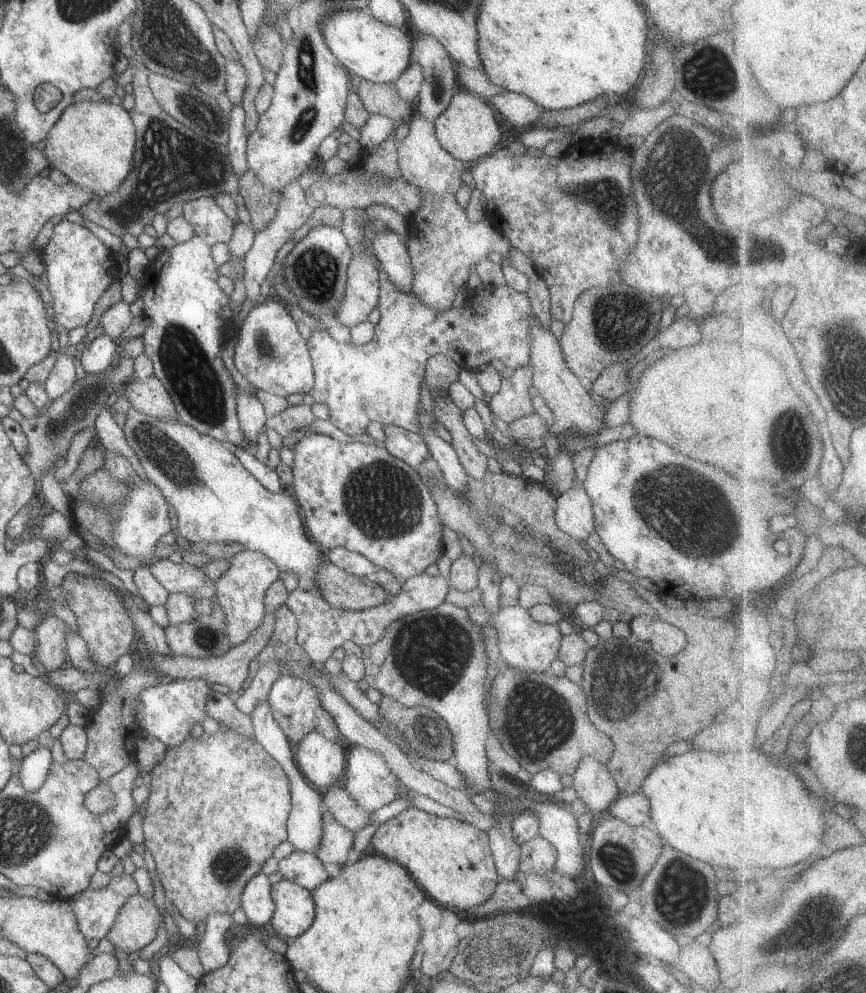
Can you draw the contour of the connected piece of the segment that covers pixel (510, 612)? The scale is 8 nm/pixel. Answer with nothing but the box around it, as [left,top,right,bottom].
[467,604,563,673]

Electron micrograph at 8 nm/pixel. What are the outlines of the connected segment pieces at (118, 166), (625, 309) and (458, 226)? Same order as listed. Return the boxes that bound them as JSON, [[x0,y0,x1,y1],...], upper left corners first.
[[40,100,134,194],[559,284,663,388],[396,116,511,311]]

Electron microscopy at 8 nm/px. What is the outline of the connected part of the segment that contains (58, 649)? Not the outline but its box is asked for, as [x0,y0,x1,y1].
[34,614,70,672]

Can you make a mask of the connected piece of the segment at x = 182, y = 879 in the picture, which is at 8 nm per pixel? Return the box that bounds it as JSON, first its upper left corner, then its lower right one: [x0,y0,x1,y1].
[143,730,291,926]

